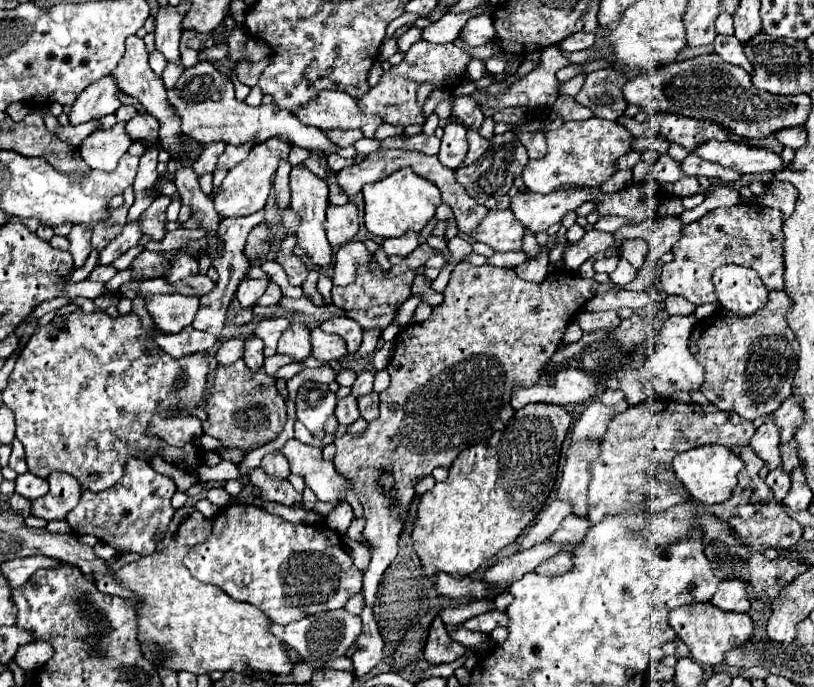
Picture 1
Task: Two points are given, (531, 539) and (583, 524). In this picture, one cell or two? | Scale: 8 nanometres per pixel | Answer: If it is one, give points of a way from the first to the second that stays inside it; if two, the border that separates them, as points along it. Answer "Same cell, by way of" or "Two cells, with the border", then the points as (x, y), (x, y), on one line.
Two cells, with the border (549, 540), (549, 538), (558, 530), (560, 523), (562, 523), (562, 521), (569, 514), (571, 514)

